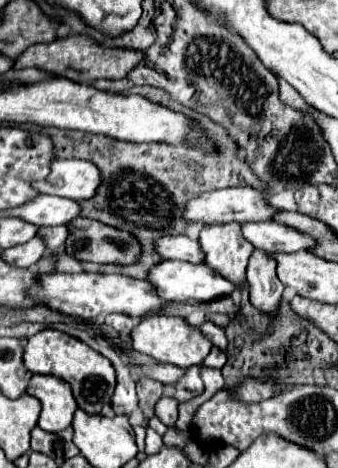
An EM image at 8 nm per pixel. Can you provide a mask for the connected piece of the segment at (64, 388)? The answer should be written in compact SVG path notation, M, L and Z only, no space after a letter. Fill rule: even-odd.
M32 375L28 385L28 395L36 397L42 403L38 427L50 433L62 431L72 423L72 415L76 411L76 401L70 385L56 375Z

